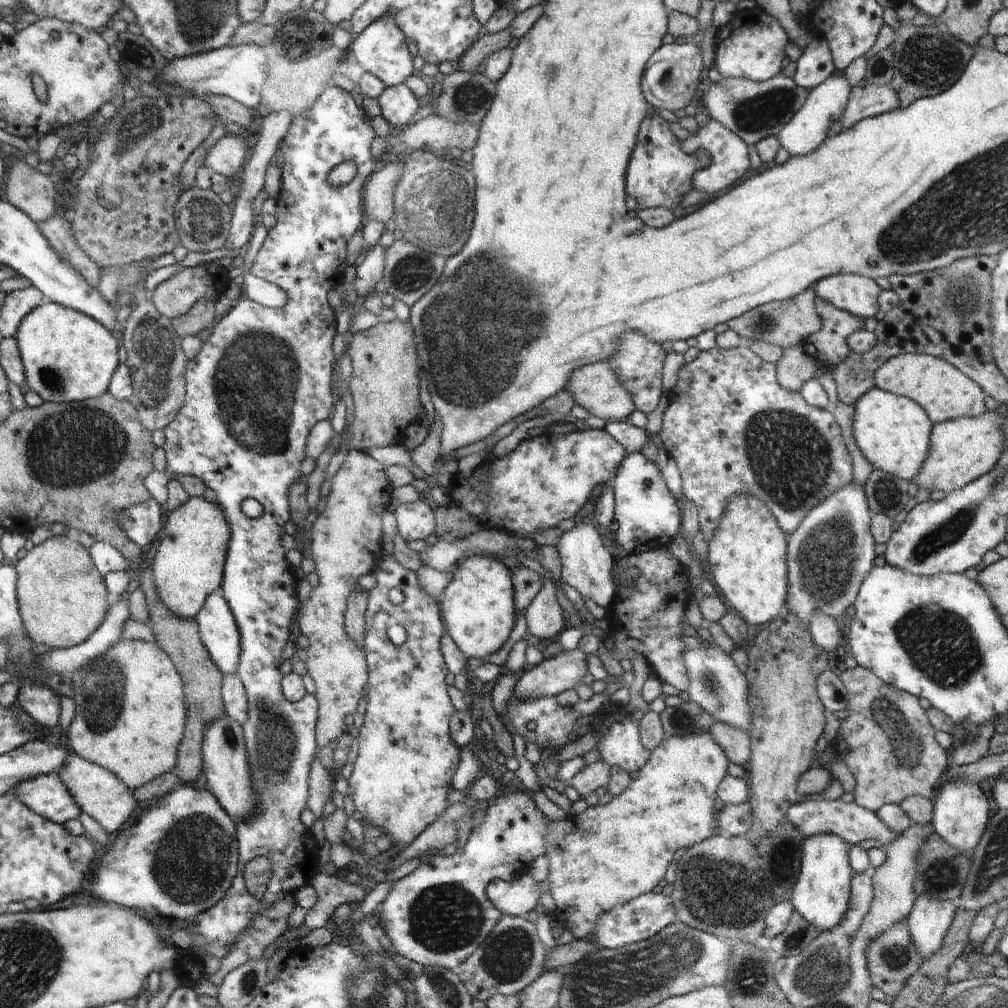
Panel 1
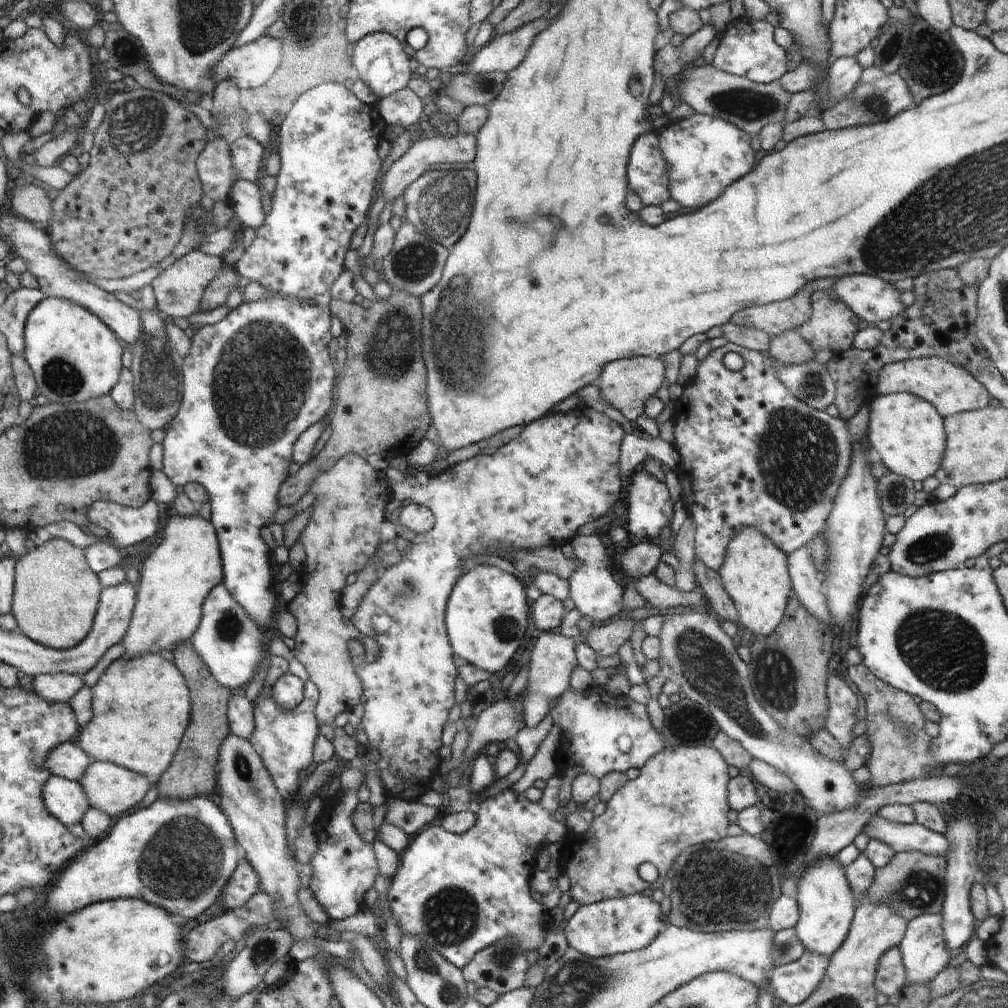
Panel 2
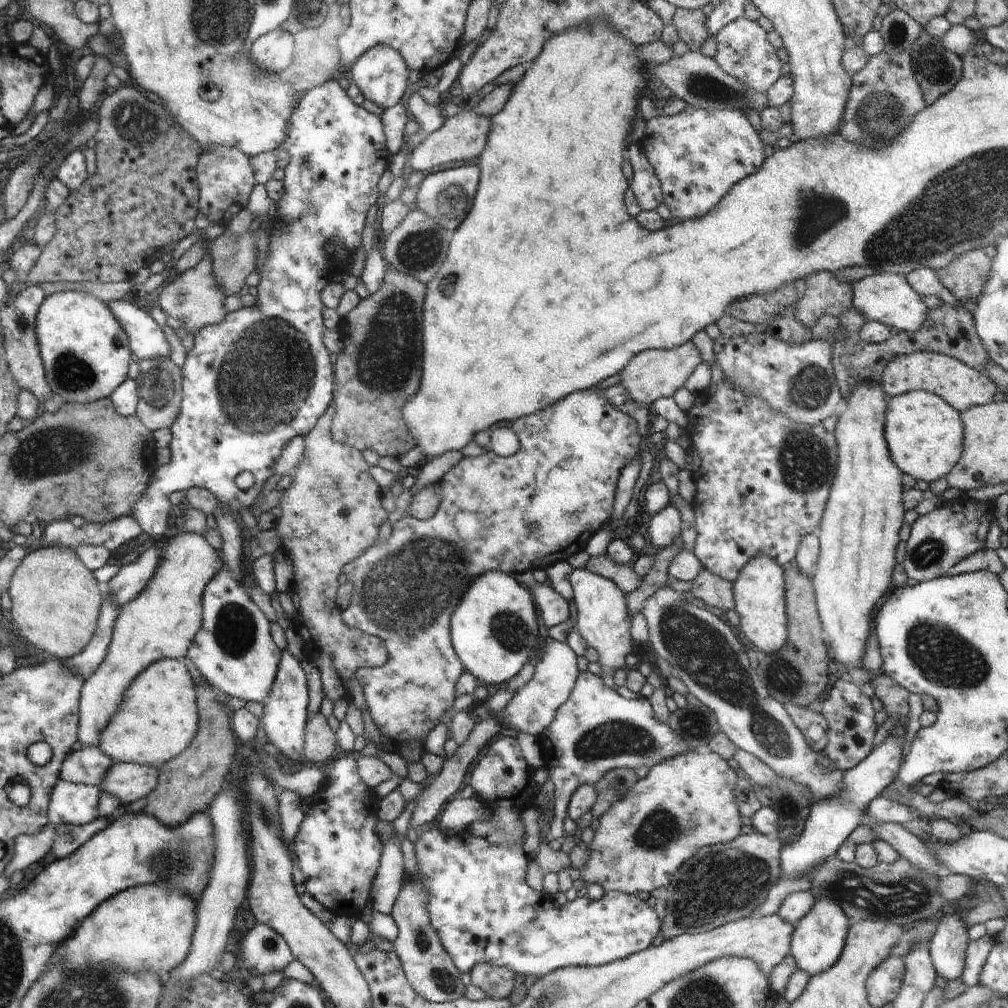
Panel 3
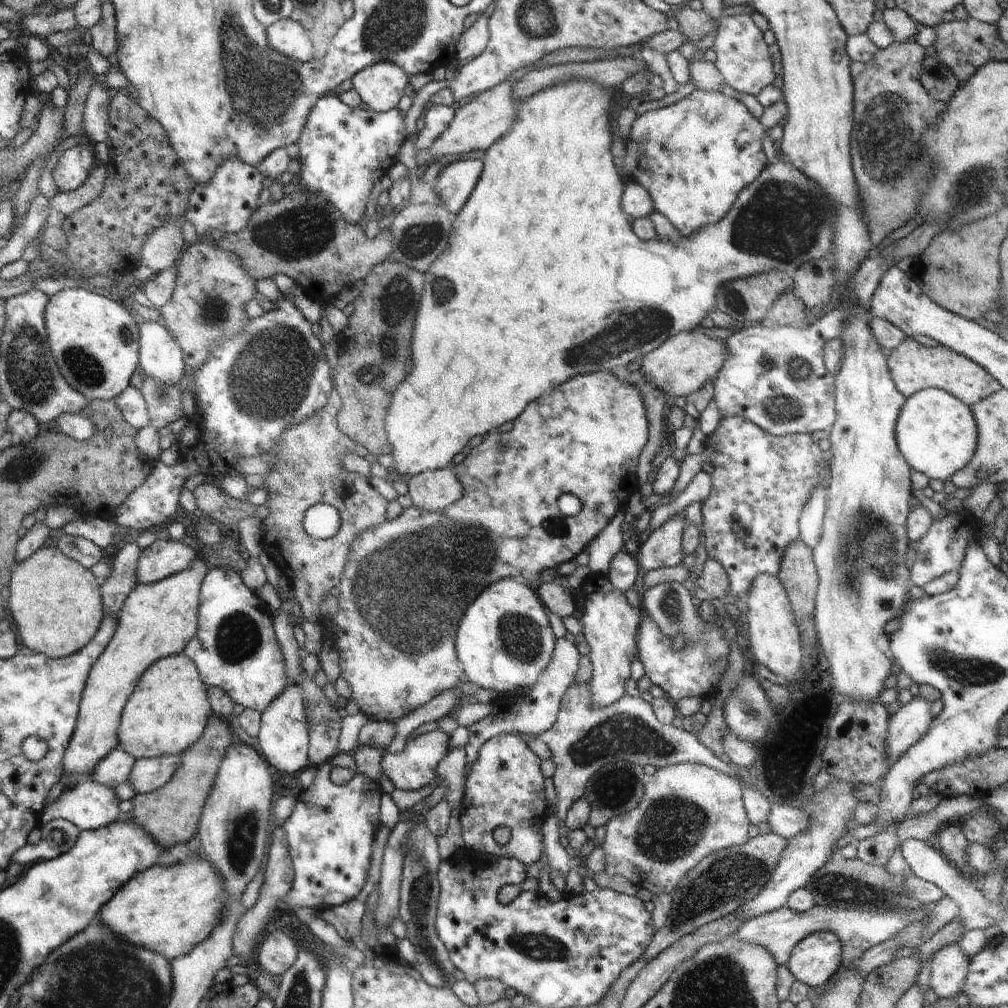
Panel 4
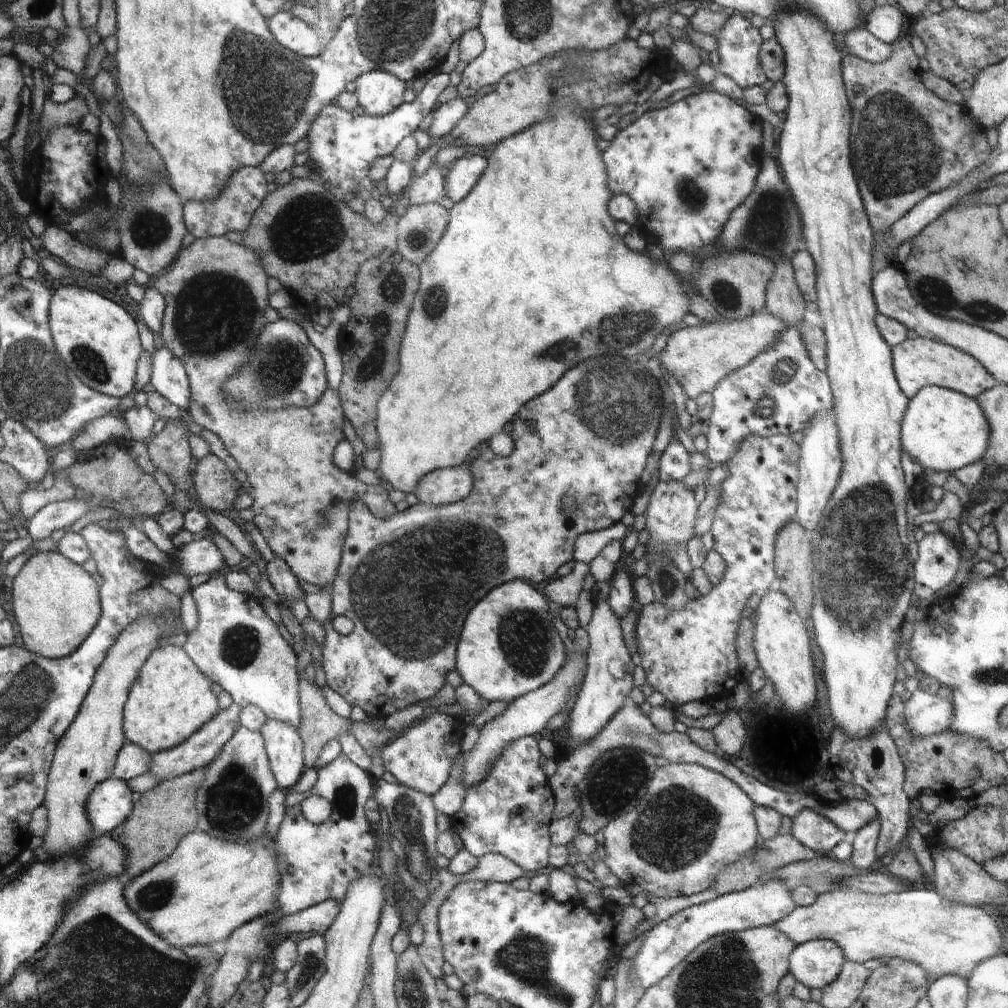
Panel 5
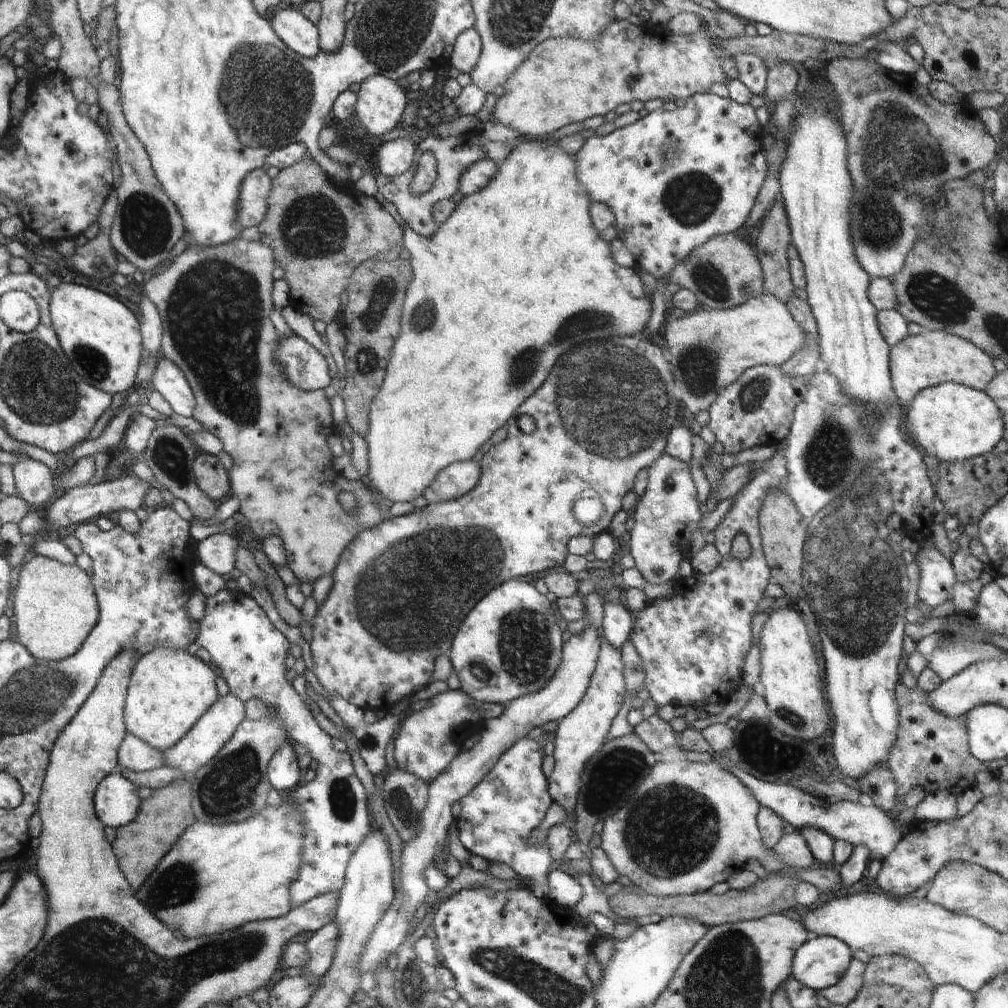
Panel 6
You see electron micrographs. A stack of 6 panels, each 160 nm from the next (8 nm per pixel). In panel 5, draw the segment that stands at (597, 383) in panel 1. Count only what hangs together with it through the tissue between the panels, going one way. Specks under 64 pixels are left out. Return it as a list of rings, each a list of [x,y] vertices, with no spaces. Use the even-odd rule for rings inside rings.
[[[765,305],[760,312],[748,316],[744,320],[722,320],[674,331],[668,338],[667,348],[659,354],[659,360],[665,371],[671,373],[678,384],[681,384],[682,388],[686,390],[686,395],[690,399],[696,400],[702,394],[712,394],[720,382],[728,377],[728,374],[743,369],[744,366],[755,361],[764,350],[768,350],[768,346],[774,346],[776,338],[780,338],[780,334],[784,334],[784,328],[788,328],[786,322],[782,318],[778,318],[776,314],[770,314]]]

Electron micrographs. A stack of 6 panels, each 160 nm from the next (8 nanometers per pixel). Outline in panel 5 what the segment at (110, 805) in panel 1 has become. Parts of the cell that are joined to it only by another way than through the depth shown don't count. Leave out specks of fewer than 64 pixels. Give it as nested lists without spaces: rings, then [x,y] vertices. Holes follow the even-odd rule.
[[[232,703],[228,708],[220,710],[220,714],[216,714],[212,721],[206,722],[199,730],[196,730],[196,733],[191,734],[180,745],[176,745],[172,749],[160,751],[159,753],[151,753],[151,769],[149,772],[152,772],[158,780],[163,781],[207,767],[219,756],[223,746],[231,740],[236,730],[241,726],[239,720],[240,711],[240,706]]]

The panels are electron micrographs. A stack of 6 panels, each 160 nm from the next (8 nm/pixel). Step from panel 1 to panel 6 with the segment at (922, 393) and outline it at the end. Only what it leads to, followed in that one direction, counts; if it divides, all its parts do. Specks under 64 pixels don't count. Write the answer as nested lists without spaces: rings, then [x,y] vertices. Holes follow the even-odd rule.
[[[924,329],[918,335],[909,335],[889,350],[890,374],[896,396],[907,407],[912,399],[926,387],[945,382],[958,383],[977,391],[985,391],[997,373],[993,358],[972,342],[944,331]]]

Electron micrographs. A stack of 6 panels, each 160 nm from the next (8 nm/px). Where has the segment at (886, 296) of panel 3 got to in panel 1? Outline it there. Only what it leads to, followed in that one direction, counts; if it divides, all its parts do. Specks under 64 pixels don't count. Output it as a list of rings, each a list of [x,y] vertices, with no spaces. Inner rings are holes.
[[[854,273],[828,275],[815,282],[812,288],[816,297],[863,319],[873,317],[879,310],[877,298],[881,288],[868,277]]]

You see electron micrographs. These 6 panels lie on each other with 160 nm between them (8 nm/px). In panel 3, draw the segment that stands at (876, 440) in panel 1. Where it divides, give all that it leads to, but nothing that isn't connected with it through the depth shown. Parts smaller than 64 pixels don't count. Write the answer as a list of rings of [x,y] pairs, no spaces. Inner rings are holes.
[[[910,391],[887,398],[884,438],[894,464],[912,478],[934,482],[947,475],[964,450],[961,414],[943,398],[926,391]]]

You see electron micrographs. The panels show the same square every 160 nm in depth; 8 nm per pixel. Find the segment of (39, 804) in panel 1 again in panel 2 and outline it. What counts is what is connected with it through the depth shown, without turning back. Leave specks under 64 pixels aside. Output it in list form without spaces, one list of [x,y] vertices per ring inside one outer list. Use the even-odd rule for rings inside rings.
[[[56,775],[47,778],[42,798],[46,809],[66,826],[82,822],[84,813],[91,808],[80,782]]]

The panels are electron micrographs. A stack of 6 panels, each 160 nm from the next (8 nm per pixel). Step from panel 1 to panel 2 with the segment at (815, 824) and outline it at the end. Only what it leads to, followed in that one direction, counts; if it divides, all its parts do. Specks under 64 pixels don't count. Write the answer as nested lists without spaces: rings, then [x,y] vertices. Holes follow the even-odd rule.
[[[874,815],[863,826],[871,839],[878,839],[892,847],[895,853],[922,851],[928,854],[941,854],[947,858],[948,839],[944,834],[924,828],[916,822],[905,825],[888,822],[881,816]]]

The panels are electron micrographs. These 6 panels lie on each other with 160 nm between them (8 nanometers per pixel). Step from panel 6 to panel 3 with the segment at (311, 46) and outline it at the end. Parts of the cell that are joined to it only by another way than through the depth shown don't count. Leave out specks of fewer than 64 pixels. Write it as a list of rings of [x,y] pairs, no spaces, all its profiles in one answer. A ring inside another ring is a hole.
[[[278,27],[257,38],[250,47],[249,56],[253,56],[253,63],[261,71],[278,75],[290,66],[294,47],[293,36]]]

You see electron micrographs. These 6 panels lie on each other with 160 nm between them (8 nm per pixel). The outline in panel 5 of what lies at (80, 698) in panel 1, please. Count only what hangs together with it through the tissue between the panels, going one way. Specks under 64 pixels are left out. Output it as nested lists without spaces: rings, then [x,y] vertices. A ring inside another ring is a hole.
[[[175,645],[156,648],[152,652],[147,662],[144,662],[144,674],[140,674],[140,682],[136,682],[136,690],[132,690],[132,698],[127,698],[127,701],[128,710],[123,710],[124,734],[128,734],[130,742],[150,753],[159,753],[180,745],[206,722],[212,721],[220,708],[212,692],[210,679],[192,662],[183,647]]]

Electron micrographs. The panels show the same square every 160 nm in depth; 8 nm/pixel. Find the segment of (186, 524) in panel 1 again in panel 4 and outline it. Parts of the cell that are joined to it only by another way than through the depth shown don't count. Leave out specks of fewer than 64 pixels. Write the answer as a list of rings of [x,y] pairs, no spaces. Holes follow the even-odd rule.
[[[196,559],[189,569],[152,584],[138,583],[126,597],[117,614],[116,638],[112,646],[104,649],[104,658],[96,662],[92,678],[87,678],[88,690],[83,690],[84,706],[80,706],[80,730],[68,745],[68,766],[63,766],[64,779],[74,786],[91,778],[94,766],[102,757],[108,756],[119,742],[119,726],[122,724],[123,708],[142,674],[156,661],[182,654],[184,647],[196,636],[199,596],[203,578],[211,559]]]

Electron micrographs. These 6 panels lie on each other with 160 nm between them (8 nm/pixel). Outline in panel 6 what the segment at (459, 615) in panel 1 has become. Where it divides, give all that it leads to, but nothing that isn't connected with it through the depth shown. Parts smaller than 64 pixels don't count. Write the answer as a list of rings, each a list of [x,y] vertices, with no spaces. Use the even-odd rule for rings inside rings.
[[[512,579],[503,582],[486,594],[463,621],[452,642],[450,662],[461,682],[461,690],[471,699],[480,702],[506,704],[515,698],[543,689],[551,681],[561,665],[562,632],[554,618],[554,610],[546,596],[542,596],[532,584]]]

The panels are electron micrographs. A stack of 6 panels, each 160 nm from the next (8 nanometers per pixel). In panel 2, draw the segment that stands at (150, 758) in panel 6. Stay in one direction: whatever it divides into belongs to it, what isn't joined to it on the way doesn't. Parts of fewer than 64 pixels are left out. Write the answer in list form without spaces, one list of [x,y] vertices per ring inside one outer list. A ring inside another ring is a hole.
[[[64,741],[47,754],[45,766],[49,769],[50,776],[79,782],[92,761],[77,743]]]

